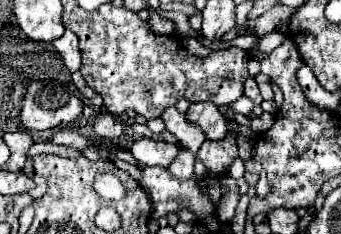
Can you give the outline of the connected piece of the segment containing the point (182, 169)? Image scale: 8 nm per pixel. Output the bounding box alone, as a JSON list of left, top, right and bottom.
[169,148,195,180]

